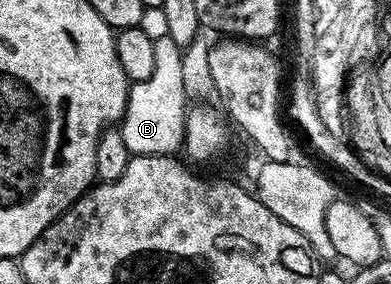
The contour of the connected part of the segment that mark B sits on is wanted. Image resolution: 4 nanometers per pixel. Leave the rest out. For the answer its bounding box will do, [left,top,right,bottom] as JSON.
[119,33,189,155]

